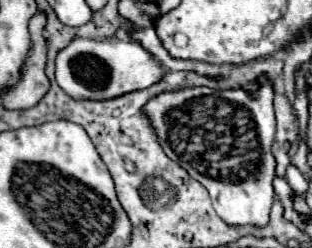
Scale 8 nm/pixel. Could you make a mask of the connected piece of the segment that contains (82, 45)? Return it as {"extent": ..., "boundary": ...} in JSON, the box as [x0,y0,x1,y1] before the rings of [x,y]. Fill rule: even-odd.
{"extent":[57,38,163,100],"boundary":[[[75,38],[57,54],[59,88],[73,100],[111,100],[133,90],[143,90],[163,78],[163,64],[137,42]]]}

